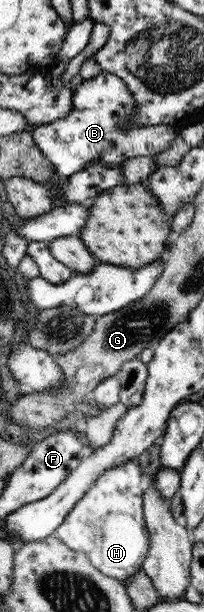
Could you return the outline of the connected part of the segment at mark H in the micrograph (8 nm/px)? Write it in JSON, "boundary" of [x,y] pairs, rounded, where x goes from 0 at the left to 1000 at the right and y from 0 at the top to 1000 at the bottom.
{"boundary":[[[672,747],[490,775],[265,869],[353,899],[426,905],[461,928],[583,949],[676,938],[735,895],[701,843],[691,768]]]}

